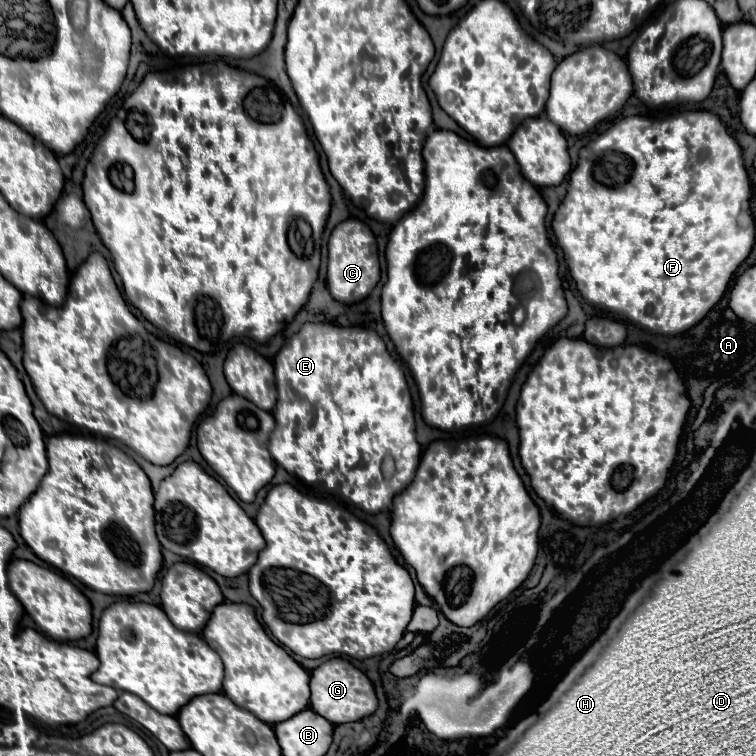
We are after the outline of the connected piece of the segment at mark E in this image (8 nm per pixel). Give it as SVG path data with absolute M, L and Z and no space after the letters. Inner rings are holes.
M306 322L276 354L274 358L274 378L276 378L276 392L278 392L278 402L274 408L274 420L276 420L276 428L268 440L268 450L272 454L272 458L290 474L296 474L298 478L302 478L308 484L324 484L330 492L340 494L342 500L362 508L364 512L376 514L382 510L388 510L392 506L392 498L394 494L402 492L414 478L418 460L420 460L420 444L416 442L416 426L414 426L414 410L412 410L412 398L410 398L410 390L406 384L406 378L402 374L402 370L398 368L398 364L390 358L390 354L386 352L384 342L376 336L376 332L358 328L358 326L350 326L350 328L342 328L342 326L334 326L334 324L312 324ZM328 396L332 400L332 410L324 410L324 404L328 402ZM320 410L324 410L324 418L320 418Z

